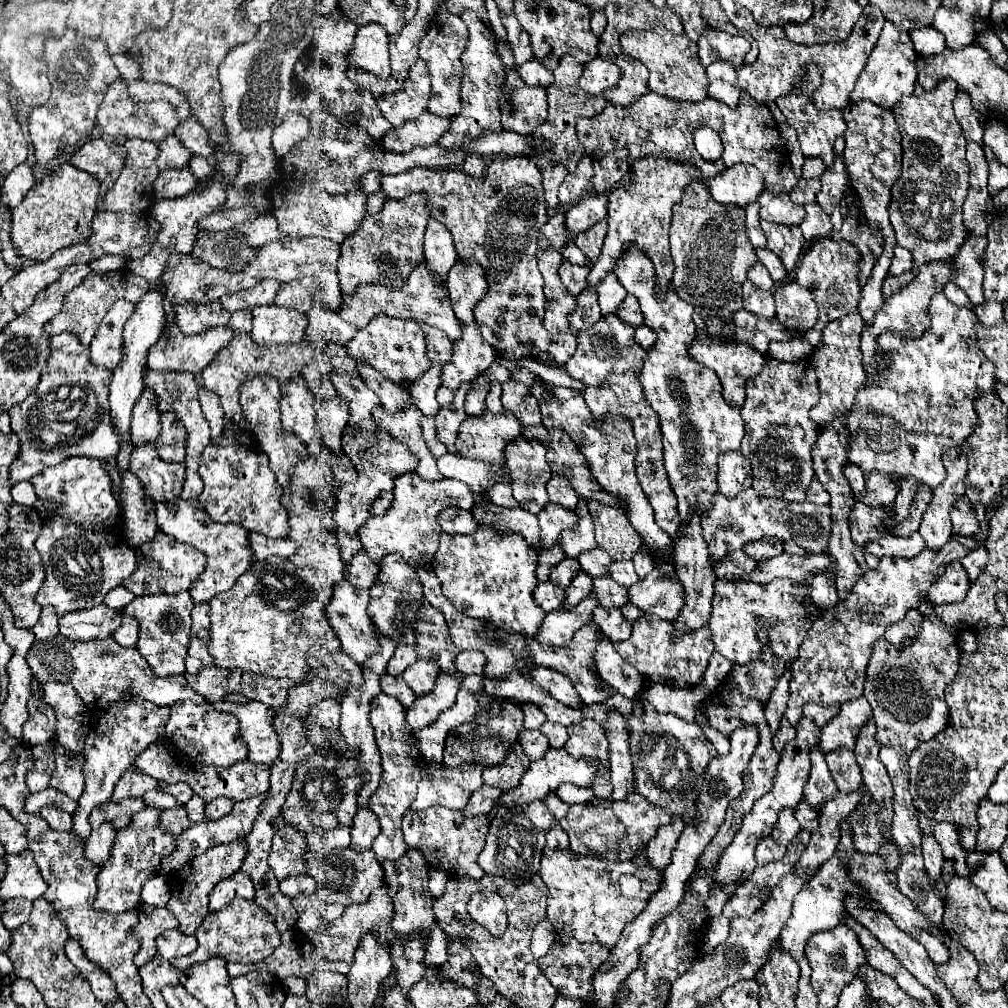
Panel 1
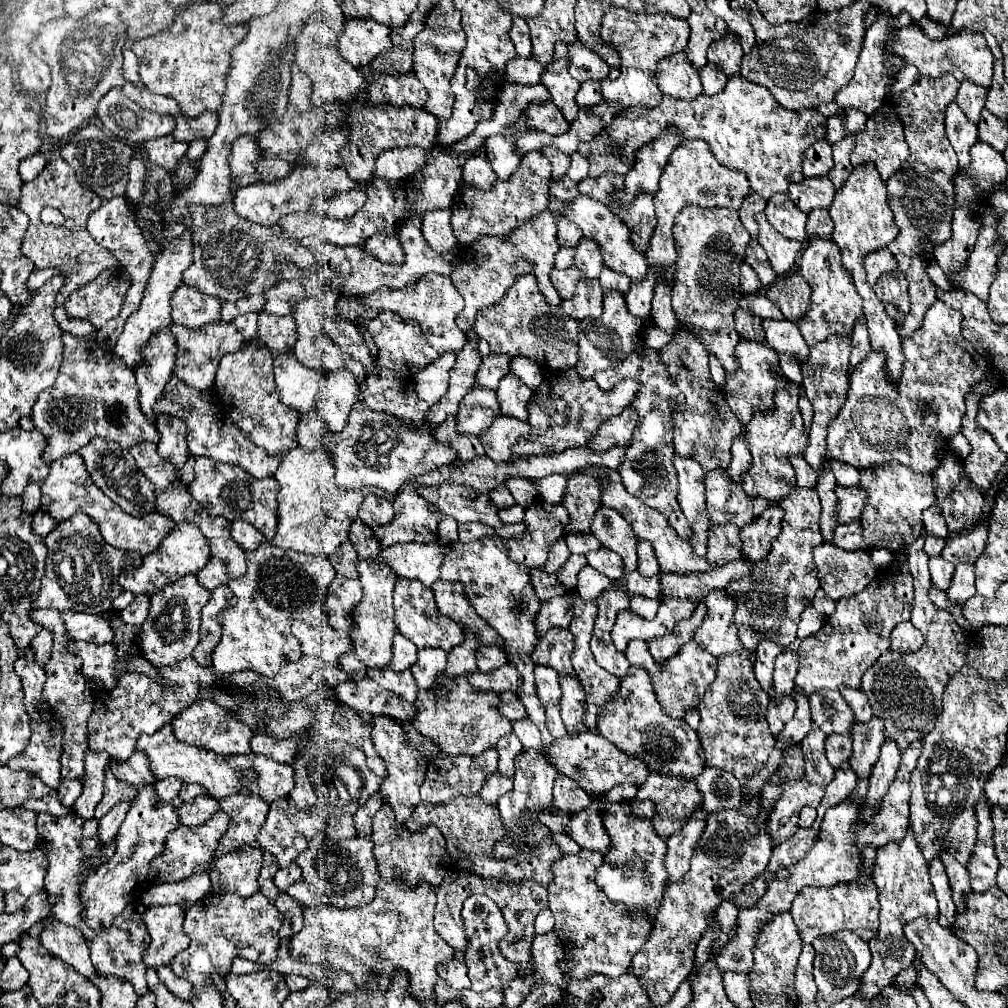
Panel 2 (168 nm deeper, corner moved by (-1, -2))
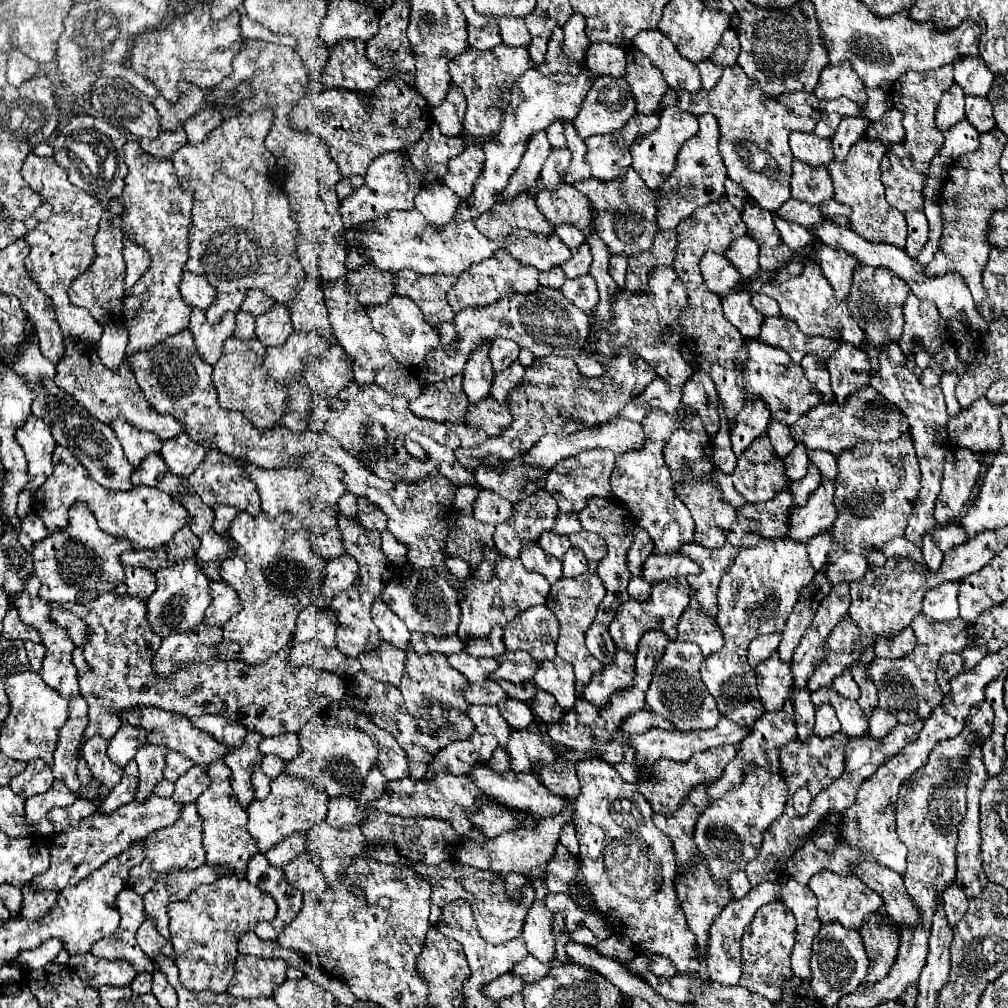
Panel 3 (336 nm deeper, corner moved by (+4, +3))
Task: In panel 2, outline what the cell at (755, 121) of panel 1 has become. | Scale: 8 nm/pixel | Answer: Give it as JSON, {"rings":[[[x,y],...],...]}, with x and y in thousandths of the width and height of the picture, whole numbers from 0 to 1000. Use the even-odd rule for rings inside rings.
{"rings":[[[730,73],[710,95],[694,93],[688,99],[659,95],[657,101],[645,109],[621,107],[617,115],[609,115],[605,127],[593,131],[589,139],[575,143],[573,151],[585,161],[585,175],[595,175],[603,169],[621,175],[629,165],[633,147],[649,141],[661,129],[671,129],[685,141],[698,139],[716,165],[738,171],[744,177],[746,188],[762,198],[768,190],[782,190],[784,183],[798,177],[796,151],[800,151],[800,145],[817,137],[819,117],[808,107],[796,107],[794,111],[780,109],[758,85],[746,83]]]}

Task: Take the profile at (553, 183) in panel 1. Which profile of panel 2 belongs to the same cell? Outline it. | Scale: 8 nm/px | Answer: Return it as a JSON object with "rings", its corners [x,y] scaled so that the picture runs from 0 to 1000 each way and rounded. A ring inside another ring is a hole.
{"rings":[[[542,145],[538,147],[538,153],[544,155],[546,163],[548,163],[548,179],[552,179],[554,175],[560,175],[565,167],[565,155],[562,155],[560,151],[548,147],[548,145]]]}

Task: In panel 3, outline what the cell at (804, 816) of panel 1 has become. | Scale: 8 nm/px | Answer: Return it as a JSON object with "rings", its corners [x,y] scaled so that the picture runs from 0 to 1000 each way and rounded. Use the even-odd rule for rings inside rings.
{"rings":[[[795,781],[795,783],[787,789],[787,801],[791,803],[793,809],[799,809],[799,807],[803,805],[803,799],[805,799],[803,783],[801,783],[801,781]]]}

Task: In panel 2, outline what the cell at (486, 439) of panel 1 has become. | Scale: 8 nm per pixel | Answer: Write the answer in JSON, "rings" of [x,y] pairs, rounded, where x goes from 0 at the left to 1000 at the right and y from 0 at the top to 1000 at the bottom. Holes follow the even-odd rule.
{"rings":[[[470,383],[458,395],[458,401],[452,413],[452,431],[478,433],[478,427],[486,425],[486,421],[494,413],[498,413],[498,407],[494,405],[492,389]]]}

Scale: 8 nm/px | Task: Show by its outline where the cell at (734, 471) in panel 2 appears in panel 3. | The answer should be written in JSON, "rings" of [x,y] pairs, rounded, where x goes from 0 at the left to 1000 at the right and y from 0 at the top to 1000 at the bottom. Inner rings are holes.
{"rings":[[[741,394],[739,404],[731,412],[731,422],[725,432],[727,449],[735,451],[753,432],[761,428],[763,422],[763,406],[755,394]]]}

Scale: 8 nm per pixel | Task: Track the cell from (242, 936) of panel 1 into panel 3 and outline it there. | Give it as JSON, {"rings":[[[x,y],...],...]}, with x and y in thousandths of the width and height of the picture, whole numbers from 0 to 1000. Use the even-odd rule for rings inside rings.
{"rings":[[[219,870],[209,878],[195,880],[184,894],[172,894],[166,900],[166,906],[170,910],[170,936],[174,943],[174,957],[178,959],[178,973],[188,983],[225,983],[225,977],[231,969],[231,959],[235,953],[235,932],[241,928],[241,924],[253,922],[257,914],[269,914],[275,908],[275,896],[273,892],[259,884],[257,880],[251,880],[243,872],[231,872],[231,870]]]}

